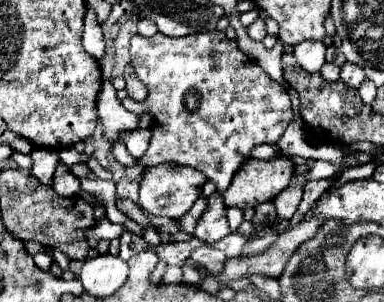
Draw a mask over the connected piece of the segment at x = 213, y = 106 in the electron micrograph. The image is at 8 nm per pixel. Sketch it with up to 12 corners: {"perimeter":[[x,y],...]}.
{"perimeter":[[212,30],[132,38],[152,140],[126,176],[192,166],[220,194],[292,120],[288,90]]}

